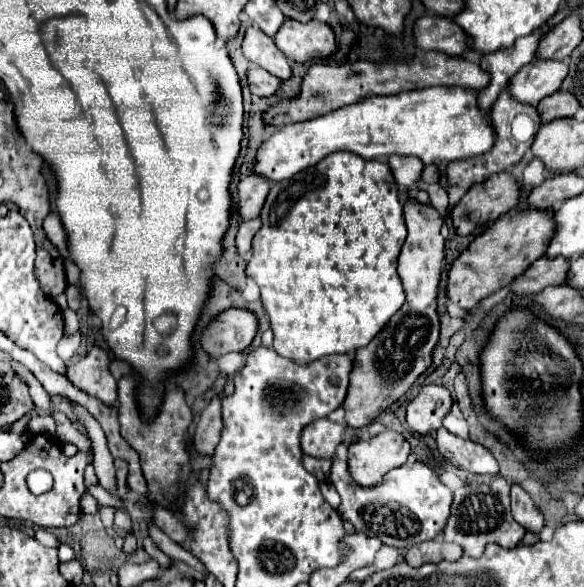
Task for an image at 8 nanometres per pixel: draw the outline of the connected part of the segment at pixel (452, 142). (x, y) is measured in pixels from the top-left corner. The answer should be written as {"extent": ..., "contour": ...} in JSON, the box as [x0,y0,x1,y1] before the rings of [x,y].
{"extent":[253,86,495,182],"contour":[[[461,86],[421,88],[395,96],[367,98],[313,120],[281,126],[261,144],[253,172],[273,182],[281,182],[339,150],[353,152],[365,160],[411,154],[425,164],[437,166],[441,162],[481,156],[493,148],[495,130],[489,112],[479,108],[477,94],[477,90]]]}

